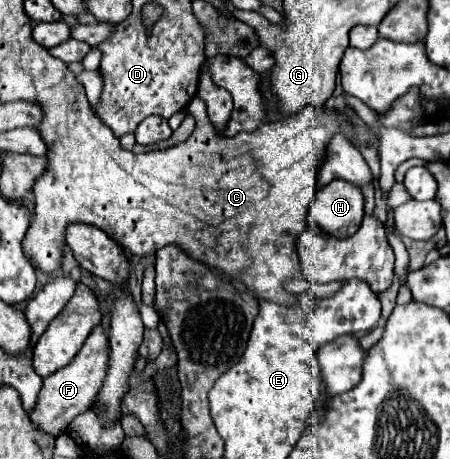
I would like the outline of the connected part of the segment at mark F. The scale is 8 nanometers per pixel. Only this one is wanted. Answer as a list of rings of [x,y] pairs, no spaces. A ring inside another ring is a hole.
[[[100,323],[94,327],[78,355],[66,367],[58,369],[56,373],[44,379],[36,409],[34,413],[30,413],[32,423],[52,435],[64,433],[64,429],[68,427],[68,423],[72,423],[76,415],[88,411],[88,407],[96,399],[96,391],[100,391],[100,383],[104,383],[106,371],[108,371],[108,329]]]

